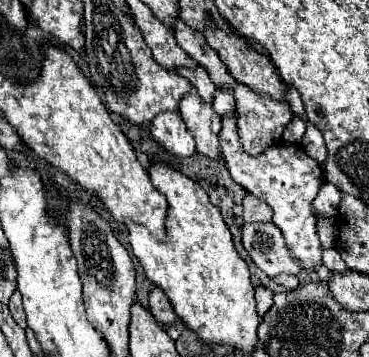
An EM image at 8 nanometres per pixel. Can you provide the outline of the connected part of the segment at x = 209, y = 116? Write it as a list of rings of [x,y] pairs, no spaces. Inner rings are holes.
[[[195,88],[183,96],[179,108],[187,130],[197,142],[197,152],[211,160],[221,160],[219,152],[219,132],[221,132],[221,118],[215,114],[213,108],[207,108],[199,96],[195,96]]]

